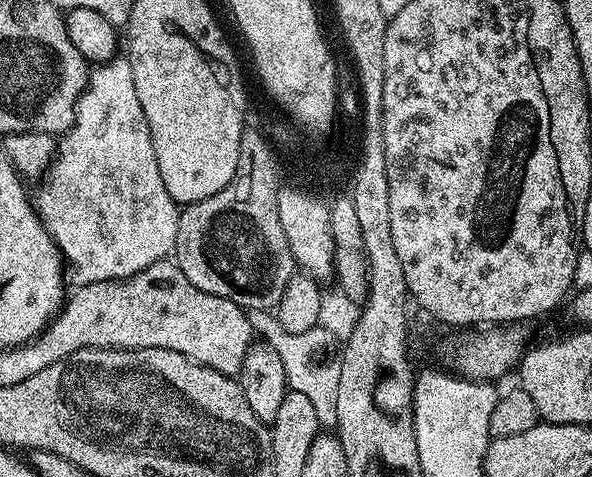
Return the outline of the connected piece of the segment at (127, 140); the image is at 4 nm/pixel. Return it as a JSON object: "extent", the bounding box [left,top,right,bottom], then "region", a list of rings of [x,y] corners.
{"extent":[32,54,180,285],"region":[[[119,54],[108,63],[97,65],[89,73],[86,90],[74,108],[74,124],[67,132],[63,132],[57,141],[54,159],[51,160],[50,167],[46,169],[38,186],[39,188],[32,192],[34,210],[58,246],[64,261],[65,271],[68,273],[69,283],[70,280],[72,282],[71,285],[127,280],[128,277],[135,276],[140,270],[152,266],[157,260],[167,259],[173,253],[180,208],[170,197],[168,190],[164,190],[164,178],[160,178],[160,166],[156,166],[156,150],[152,150],[152,134],[148,130],[144,110],[140,107],[140,98],[136,95],[136,82],[132,78],[132,66],[125,55]]]}

